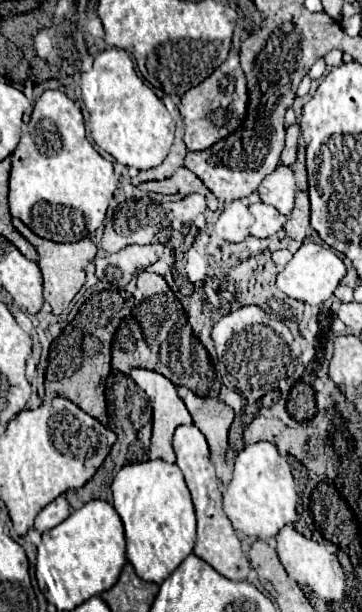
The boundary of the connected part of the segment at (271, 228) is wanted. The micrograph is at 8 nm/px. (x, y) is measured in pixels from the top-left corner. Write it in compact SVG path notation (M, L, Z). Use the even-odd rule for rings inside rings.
M262 202L252 204L250 212L254 216L254 224L250 228L250 234L256 238L268 238L268 236L276 234L286 222L284 214L280 214L274 206L268 206Z

